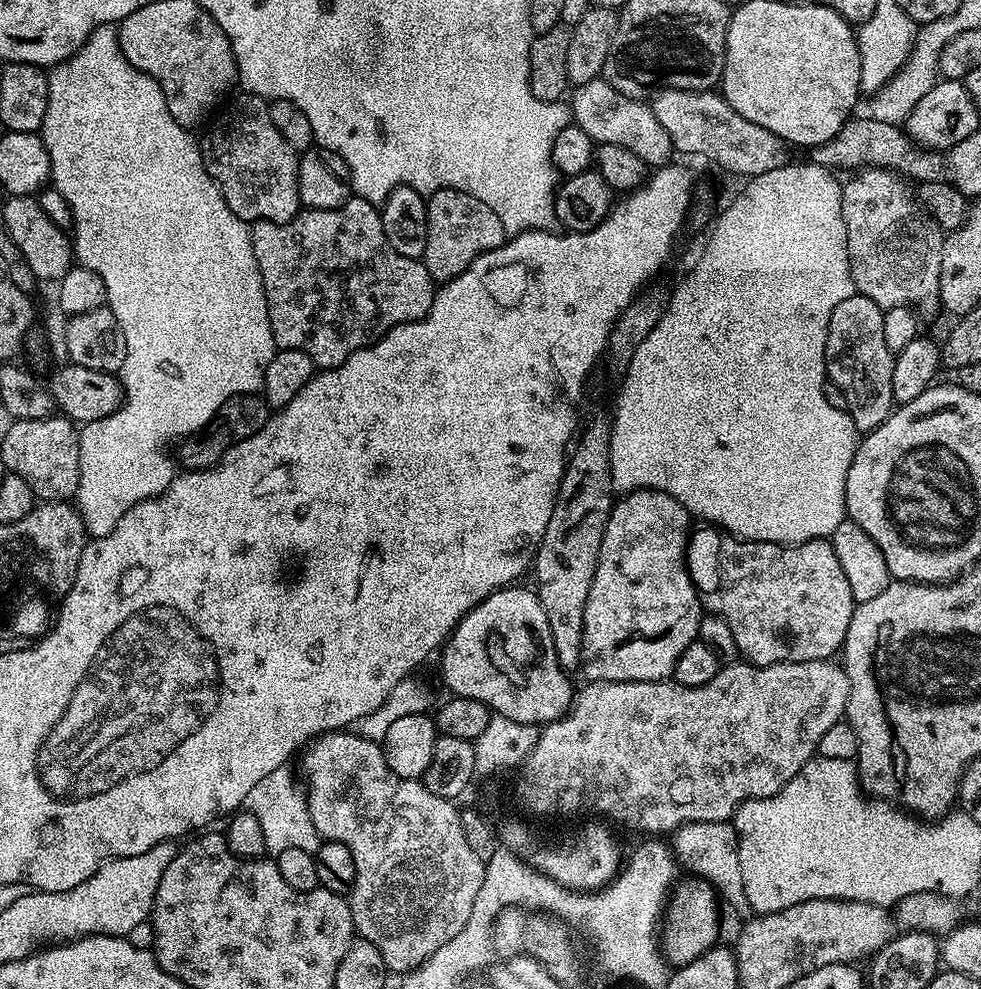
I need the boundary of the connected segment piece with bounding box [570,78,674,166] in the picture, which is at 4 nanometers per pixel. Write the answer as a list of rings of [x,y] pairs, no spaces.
[[[603,78],[575,85],[571,96],[571,119],[597,145],[613,144],[625,150],[634,150],[634,154],[638,154],[646,166],[663,166],[673,159],[670,134],[666,134],[662,122],[654,118],[651,107],[644,100],[632,100],[626,94],[614,90],[614,86],[610,86],[610,82]]]

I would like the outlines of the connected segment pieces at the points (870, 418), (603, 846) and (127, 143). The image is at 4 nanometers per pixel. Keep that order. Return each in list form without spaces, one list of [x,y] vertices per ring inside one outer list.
[[[853,294],[846,302],[838,302],[830,314],[826,334],[824,371],[827,379],[846,394],[846,406],[854,426],[864,434],[877,428],[894,411],[892,378],[894,378],[894,353],[882,335],[885,309],[870,298]]]
[[[588,824],[576,837],[572,844],[552,844],[549,848],[536,848],[530,855],[530,863],[543,876],[548,876],[571,892],[590,892],[609,884],[622,867],[620,848],[616,840],[600,824]]]
[[[103,24],[95,28],[90,38],[86,38],[86,42],[70,60],[64,60],[48,72],[48,105],[39,135],[44,137],[44,145],[50,154],[51,187],[56,188],[62,198],[66,198],[72,211],[70,239],[75,263],[86,270],[94,270],[94,274],[98,274],[102,282],[106,282],[106,306],[112,311],[114,318],[118,318],[118,326],[126,342],[126,358],[118,373],[120,386],[124,390],[124,403],[114,414],[79,429],[80,485],[74,500],[81,518],[84,519],[85,533],[95,538],[114,531],[122,516],[135,504],[143,500],[153,500],[172,485],[178,475],[178,468],[173,457],[171,460],[163,452],[164,444],[171,440],[179,442],[186,436],[205,431],[208,423],[220,412],[220,407],[229,400],[245,394],[259,393],[264,386],[266,368],[270,366],[278,349],[270,326],[262,274],[254,258],[249,221],[238,218],[238,214],[234,214],[234,210],[226,206],[226,198],[222,198],[218,186],[210,178],[204,165],[201,141],[195,140],[193,133],[183,128],[174,114],[170,114],[158,82],[154,82],[154,78],[150,78],[142,70],[130,66],[130,62],[120,53],[120,37],[113,25]]]

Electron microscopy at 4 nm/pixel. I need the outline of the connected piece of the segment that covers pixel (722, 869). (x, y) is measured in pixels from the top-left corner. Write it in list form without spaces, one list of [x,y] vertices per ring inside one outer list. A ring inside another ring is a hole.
[[[731,821],[684,823],[674,831],[671,840],[677,856],[685,861],[685,866],[692,873],[698,875],[695,877],[716,888],[726,909],[720,918],[717,943],[721,947],[733,947],[740,940],[742,930],[756,915],[743,885],[741,854],[735,825]]]

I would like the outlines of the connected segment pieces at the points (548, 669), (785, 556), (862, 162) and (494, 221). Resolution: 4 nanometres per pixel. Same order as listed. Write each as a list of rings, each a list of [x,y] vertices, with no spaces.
[[[509,586],[491,592],[456,623],[439,653],[440,676],[452,696],[480,700],[495,715],[505,716],[513,722],[543,726],[566,715],[572,707],[574,687],[568,681],[569,673],[558,662],[558,654],[554,654],[554,638],[542,602],[531,587],[520,587]]]
[[[700,526],[688,538],[686,567],[705,613],[721,616],[734,630],[740,656],[749,664],[797,664],[826,660],[844,647],[846,630],[857,603],[850,594],[850,582],[838,566],[831,539],[811,540],[805,544],[771,544],[741,540],[715,526]]]
[[[858,116],[851,117],[830,142],[811,149],[808,158],[811,163],[829,170],[884,168],[907,179],[912,178],[918,184],[939,181],[946,168],[945,159],[939,151],[921,148],[899,125],[880,122],[869,116],[862,116],[860,119]]]
[[[443,188],[431,193],[426,200],[428,206],[428,234],[423,262],[433,281],[447,282],[474,262],[482,254],[495,248],[501,248],[506,239],[502,222],[498,222],[498,214],[486,206],[474,194],[466,194],[458,190]]]

